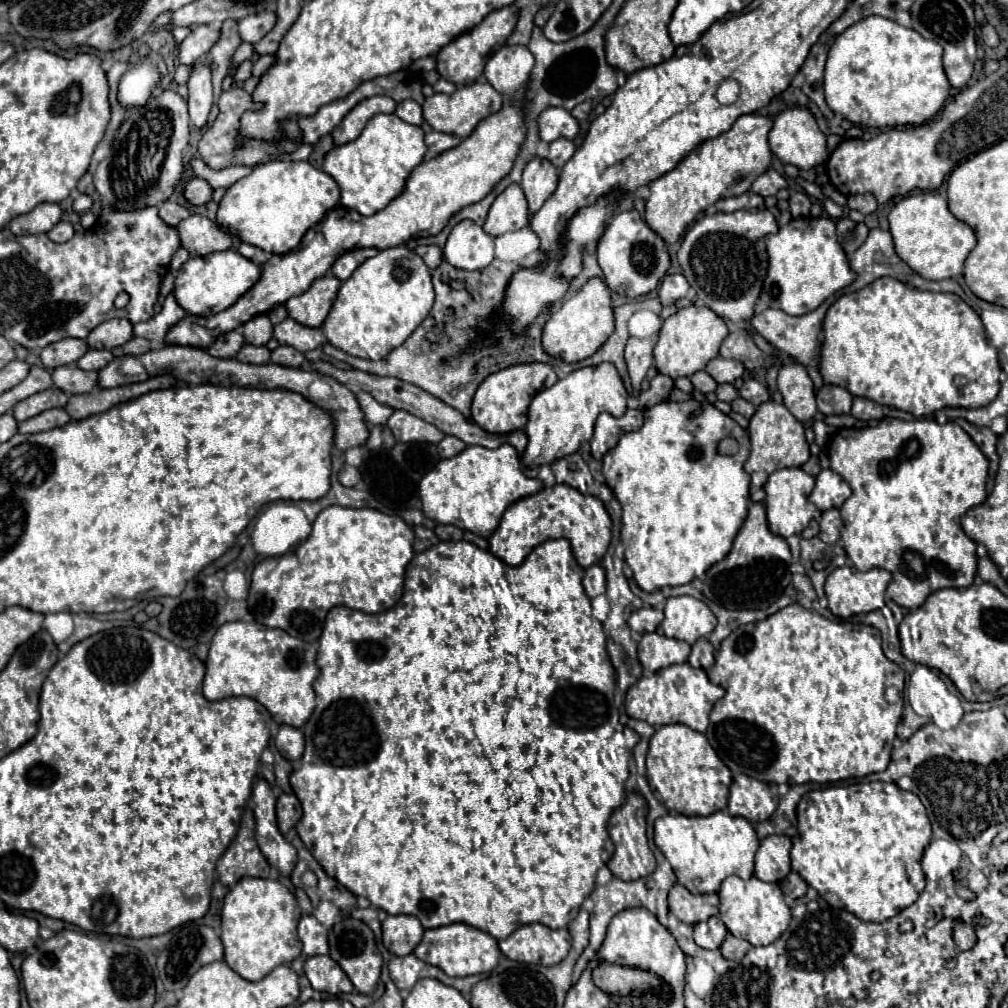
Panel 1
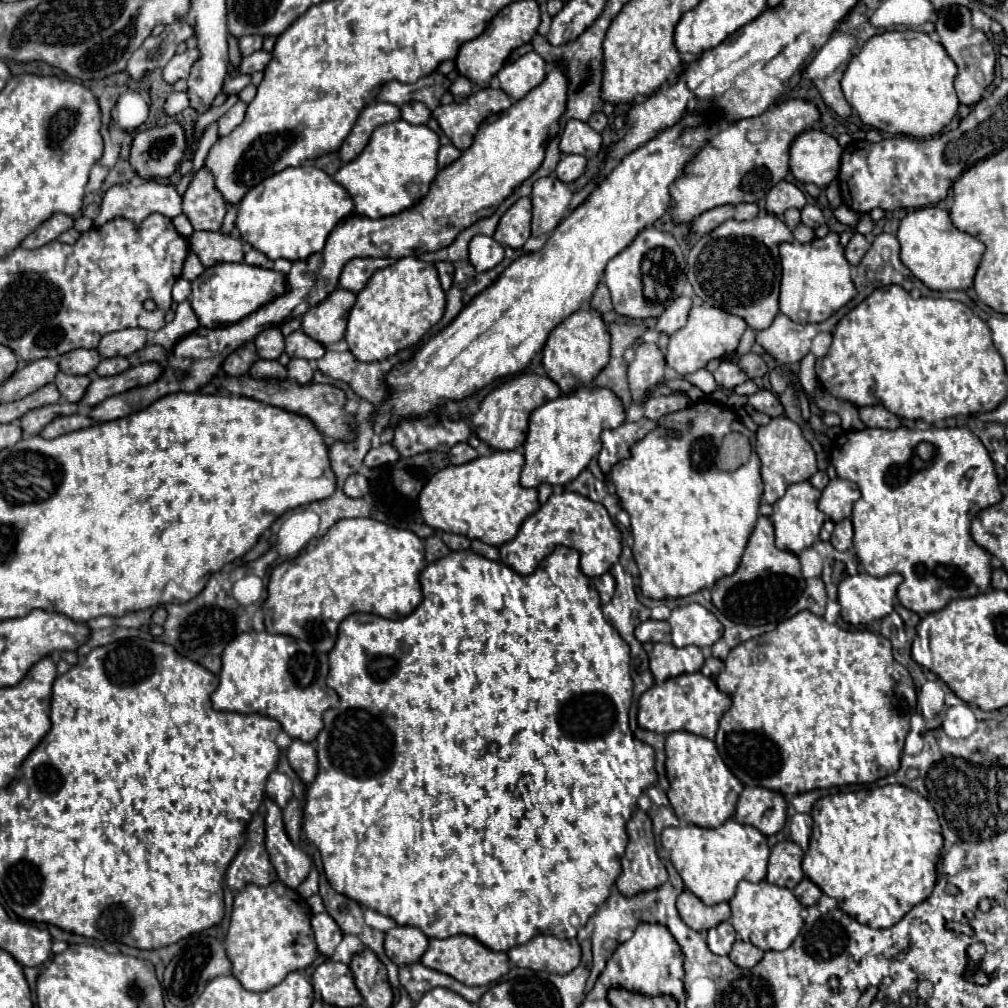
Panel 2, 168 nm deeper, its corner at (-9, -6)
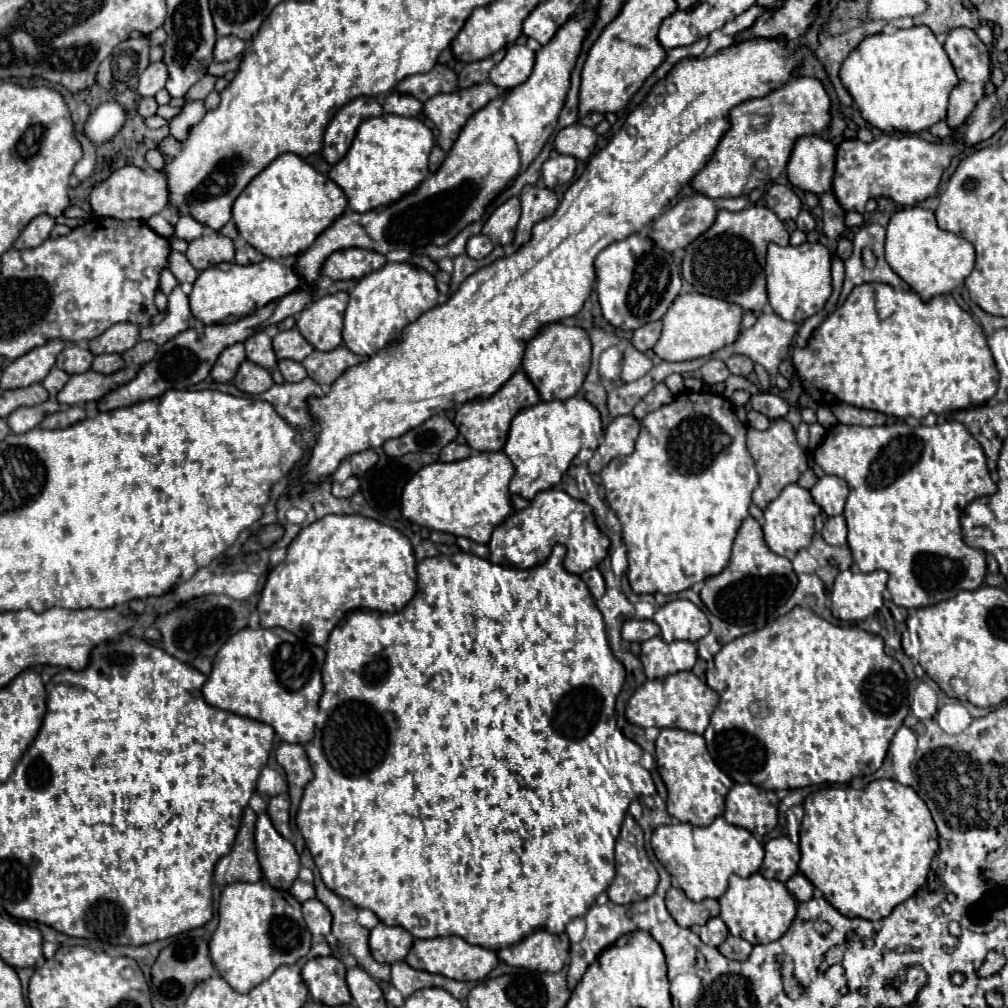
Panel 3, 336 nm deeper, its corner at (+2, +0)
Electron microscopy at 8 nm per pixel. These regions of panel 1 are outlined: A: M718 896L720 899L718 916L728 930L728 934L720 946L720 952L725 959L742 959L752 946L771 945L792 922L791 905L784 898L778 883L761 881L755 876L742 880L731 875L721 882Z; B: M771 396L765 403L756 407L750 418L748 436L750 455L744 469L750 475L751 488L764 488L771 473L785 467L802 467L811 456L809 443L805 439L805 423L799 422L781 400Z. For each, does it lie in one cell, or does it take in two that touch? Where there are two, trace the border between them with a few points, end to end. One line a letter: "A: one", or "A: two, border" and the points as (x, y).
A: two, border (728, 932), (738, 938), (744, 938), (751, 946)
B: one

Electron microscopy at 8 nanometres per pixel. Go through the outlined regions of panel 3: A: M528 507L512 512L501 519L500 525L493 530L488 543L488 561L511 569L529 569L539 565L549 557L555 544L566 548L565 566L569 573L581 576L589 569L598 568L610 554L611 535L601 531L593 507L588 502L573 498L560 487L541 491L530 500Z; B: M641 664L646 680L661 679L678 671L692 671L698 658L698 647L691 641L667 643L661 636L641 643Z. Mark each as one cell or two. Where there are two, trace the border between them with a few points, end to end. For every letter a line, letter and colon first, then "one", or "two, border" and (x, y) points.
A: one
B: one

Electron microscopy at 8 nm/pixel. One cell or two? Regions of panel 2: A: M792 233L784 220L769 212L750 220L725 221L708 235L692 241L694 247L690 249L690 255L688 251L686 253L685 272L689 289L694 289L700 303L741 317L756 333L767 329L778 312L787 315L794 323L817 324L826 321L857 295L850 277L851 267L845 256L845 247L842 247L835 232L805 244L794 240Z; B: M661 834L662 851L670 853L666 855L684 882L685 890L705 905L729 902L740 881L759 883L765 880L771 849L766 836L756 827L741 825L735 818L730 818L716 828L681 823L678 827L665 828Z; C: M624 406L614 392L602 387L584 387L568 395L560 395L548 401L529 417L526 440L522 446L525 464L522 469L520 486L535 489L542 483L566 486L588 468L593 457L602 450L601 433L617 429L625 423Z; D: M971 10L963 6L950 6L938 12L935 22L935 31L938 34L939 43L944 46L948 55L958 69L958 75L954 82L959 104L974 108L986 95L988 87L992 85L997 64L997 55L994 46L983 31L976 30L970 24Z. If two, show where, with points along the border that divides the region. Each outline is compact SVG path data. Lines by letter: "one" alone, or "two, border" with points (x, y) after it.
A: two, border (794, 240), (784, 241), (778, 247), (780, 260), (779, 311)
B: one
C: one
D: one

